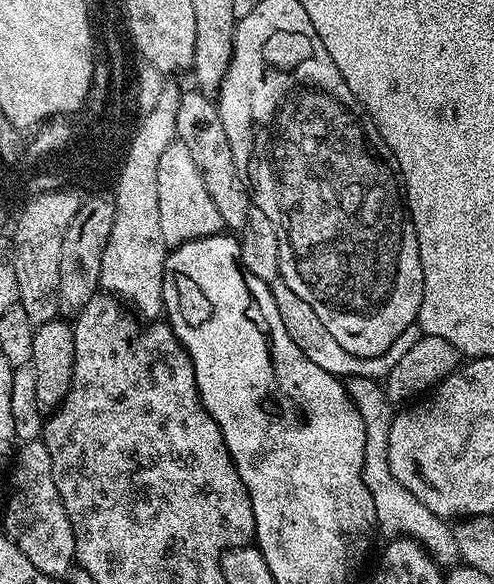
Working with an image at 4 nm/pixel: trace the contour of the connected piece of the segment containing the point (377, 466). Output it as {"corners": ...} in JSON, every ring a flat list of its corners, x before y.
{"corners":[[349,375,346,379,346,386,348,388,348,396,352,398,358,413,362,417,362,425,366,425,364,484,366,489,370,489,370,497,374,497,374,513,376,514,376,525,379,534,384,534,384,537,414,539,417,543,421,543,430,555,434,556,437,563,441,565,455,564,460,559,460,554,458,553,458,541,454,541,453,524,447,519,441,519,440,516,434,514,430,509,426,509,426,505,422,505,422,501,418,501,418,497,414,497,414,493,410,493,410,489,406,489,406,485,402,485,402,481,398,481,398,477,394,477,394,473,390,473,390,425,394,414,392,400,384,392,383,386,373,377]]}

